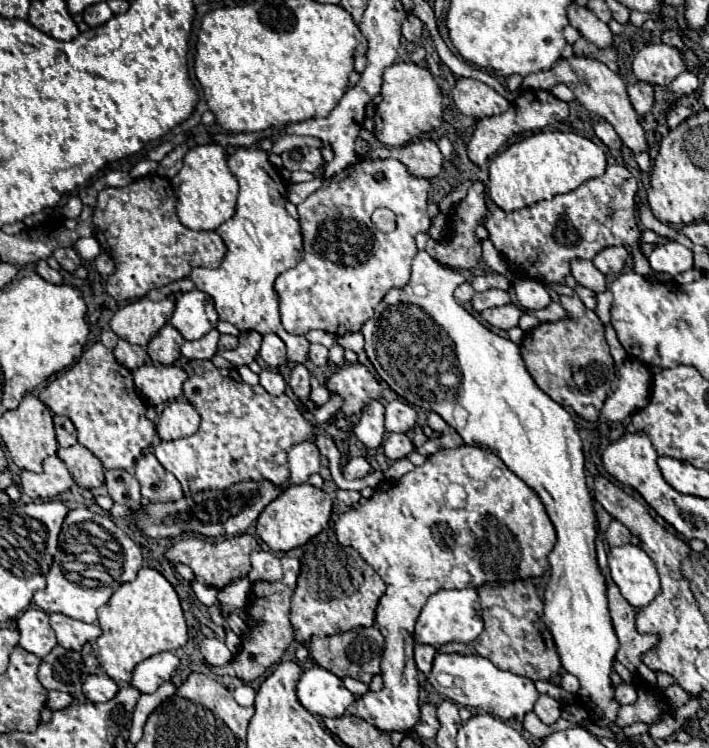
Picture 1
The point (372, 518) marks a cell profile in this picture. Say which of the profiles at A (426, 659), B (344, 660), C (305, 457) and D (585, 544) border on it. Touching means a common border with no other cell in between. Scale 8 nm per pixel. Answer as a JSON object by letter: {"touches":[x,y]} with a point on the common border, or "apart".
{"A":{"touches":[413,657]},"B":{"touches":[383,647]},"C":"apart","D":{"touches":[529,487]}}

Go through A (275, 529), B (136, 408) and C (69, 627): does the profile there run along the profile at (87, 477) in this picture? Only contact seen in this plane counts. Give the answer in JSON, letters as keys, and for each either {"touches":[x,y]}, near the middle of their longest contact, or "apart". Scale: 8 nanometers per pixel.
{"A":"apart","B":{"touches":[93,454]},"C":"apart"}

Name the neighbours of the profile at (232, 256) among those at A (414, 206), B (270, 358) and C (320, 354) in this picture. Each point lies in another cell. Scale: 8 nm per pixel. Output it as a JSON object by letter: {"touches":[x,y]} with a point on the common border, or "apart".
{"A":{"touches":[275,288]},"B":{"touches":[283,343]},"C":{"touches":[307,351]}}

